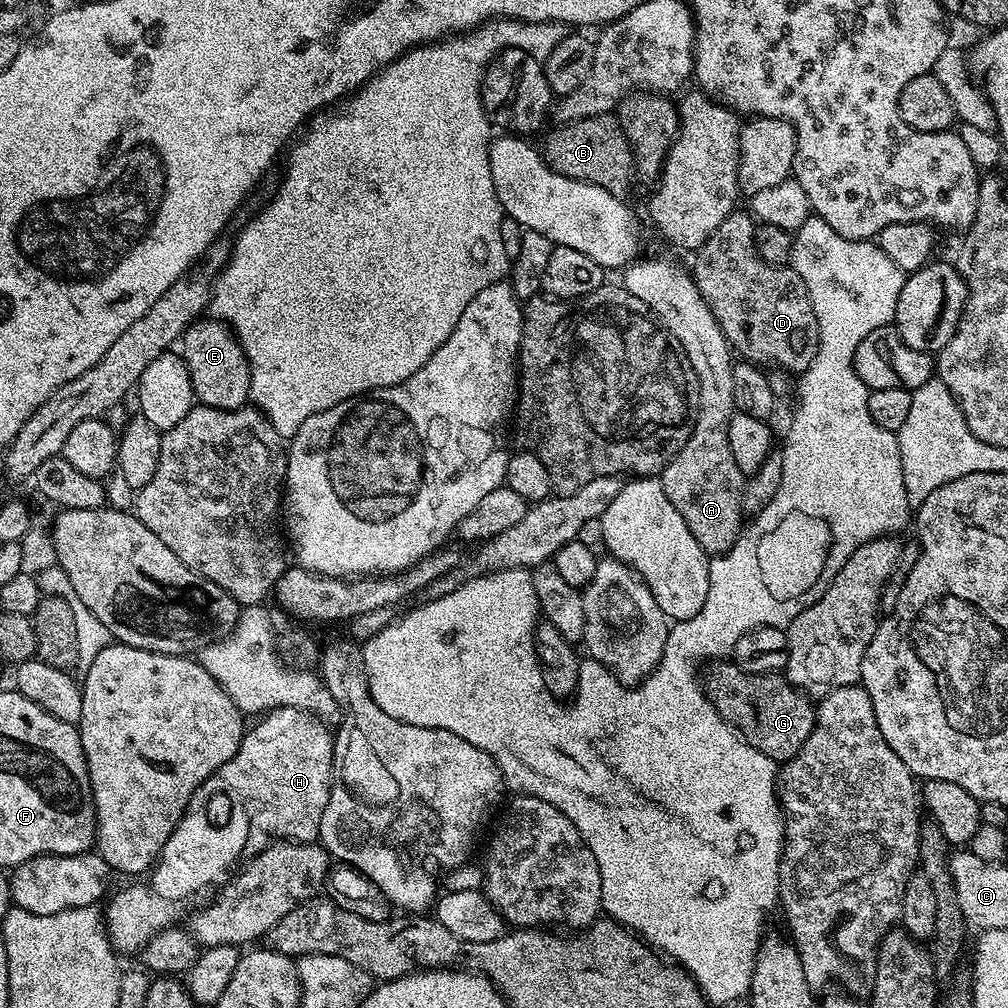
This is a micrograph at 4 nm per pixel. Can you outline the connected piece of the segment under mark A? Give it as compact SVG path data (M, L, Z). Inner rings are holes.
M637 258L623 269L623 288L638 302L642 302L648 311L663 324L664 329L670 333L682 346L694 374L698 378L698 410L694 430L690 438L686 438L686 446L678 450L678 454L665 466L658 479L662 490L666 490L666 498L674 502L674 510L682 514L682 522L690 526L690 534L698 538L698 546L708 553L709 557L722 556L726 550L734 546L742 531L742 490L746 473L738 470L738 462L734 462L734 454L730 454L730 418L736 412L734 402L734 349L722 334L714 314L708 309L708 304L700 296L696 288L696 281L687 271L684 272L672 260L643 260Z

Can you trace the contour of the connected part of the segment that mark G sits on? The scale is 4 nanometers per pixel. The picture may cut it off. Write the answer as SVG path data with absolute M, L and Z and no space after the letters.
M716 662L708 673L703 673L702 687L708 693L708 700L718 710L720 718L740 733L740 737L754 750L762 750L772 762L783 762L794 758L810 736L816 725L816 710L811 700L783 675L775 672L744 672L734 662Z

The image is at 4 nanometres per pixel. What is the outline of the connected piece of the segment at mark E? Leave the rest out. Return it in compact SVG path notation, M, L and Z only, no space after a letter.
M215 318L197 320L184 332L183 344L182 355L190 374L192 394L199 403L218 410L234 410L249 403L252 391L248 359L236 333L225 321Z

